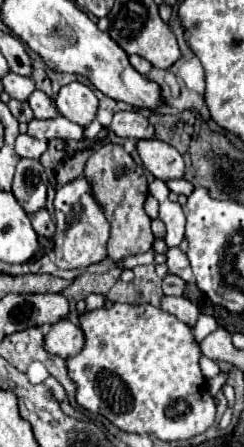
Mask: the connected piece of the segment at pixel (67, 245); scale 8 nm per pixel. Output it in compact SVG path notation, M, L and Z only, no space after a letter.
M86 178L72 180L62 186L54 198L54 218L56 218L56 234L54 234L54 252L58 268L86 268L90 264L98 264L106 258L106 242L110 224L104 218L100 206L94 202L90 194L90 184Z

